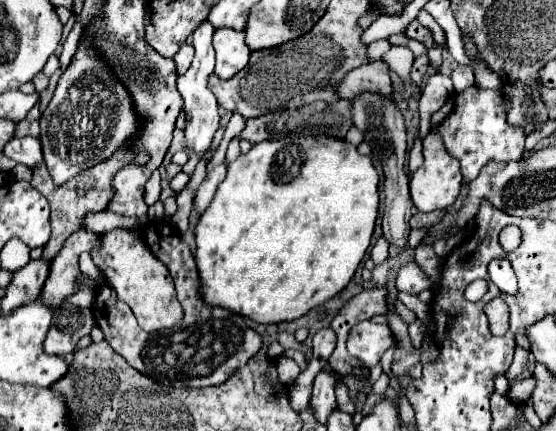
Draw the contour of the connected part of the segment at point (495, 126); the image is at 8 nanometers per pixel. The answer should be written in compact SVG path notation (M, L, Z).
M470 87L454 93L440 111L432 115L432 131L440 133L444 145L460 159L464 183L476 179L488 161L516 161L524 153L524 129L510 125L502 109L502 95L496 89Z

